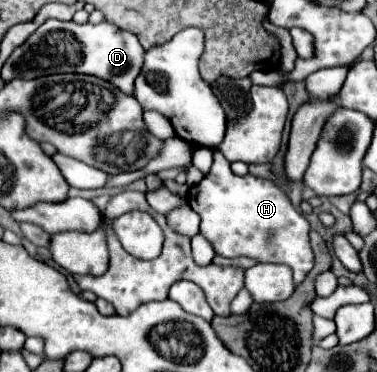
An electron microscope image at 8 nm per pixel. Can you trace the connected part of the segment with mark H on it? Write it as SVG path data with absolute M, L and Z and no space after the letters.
M215 151L213 167L205 179L189 189L187 203L199 213L201 235L213 243L215 253L223 257L247 255L261 263L285 263L293 269L295 285L299 285L313 269L309 221L273 181L253 175L235 175L221 151Z

